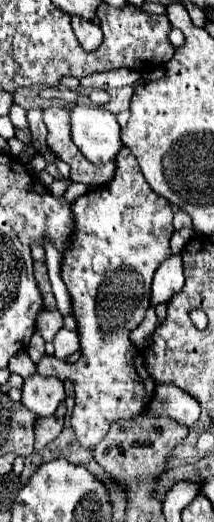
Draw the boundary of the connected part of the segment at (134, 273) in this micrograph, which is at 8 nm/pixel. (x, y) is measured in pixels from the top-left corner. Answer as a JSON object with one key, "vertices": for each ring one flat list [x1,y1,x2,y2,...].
{"vertices":[[123,148,117,156,117,170,111,182,89,190,73,202,75,232,71,240,71,250,63,258,61,276,73,300,73,316,77,318,77,332,81,338,81,358,75,364,59,360,55,356,41,356,37,372,41,376,55,376,59,380,71,380,75,384,75,410,71,416,71,428,75,432,77,444,93,450,97,442,109,432,111,424,125,418,137,418,143,414,153,400,153,378,145,370,143,352,133,346,129,334,135,330,143,316,151,296,151,280,159,264,171,256,169,240,175,232,173,228,173,208,171,202,155,194,145,182,137,158,129,148]]}

